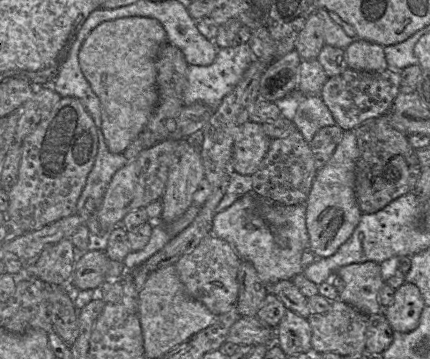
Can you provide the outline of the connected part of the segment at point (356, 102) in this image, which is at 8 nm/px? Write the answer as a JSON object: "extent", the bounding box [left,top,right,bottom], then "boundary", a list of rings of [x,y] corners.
{"extent":[319,68,401,131],"boundary":[[[347,68],[343,73],[329,77],[319,96],[330,110],[336,125],[344,131],[353,131],[364,122],[386,115],[401,91],[400,71],[367,72]]]}

